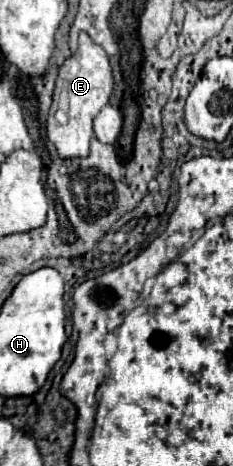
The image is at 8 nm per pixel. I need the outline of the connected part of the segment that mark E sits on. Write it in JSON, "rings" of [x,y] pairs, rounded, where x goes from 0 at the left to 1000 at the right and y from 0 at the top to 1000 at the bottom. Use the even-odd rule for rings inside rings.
{"rings":[[[339,71],[339,105],[253,144],[227,221],[202,247],[202,298],[236,311],[270,341],[382,333],[382,303],[399,294],[391,264],[433,230],[468,221],[476,200],[485,161],[459,114],[416,92],[399,92],[373,71]]]}

